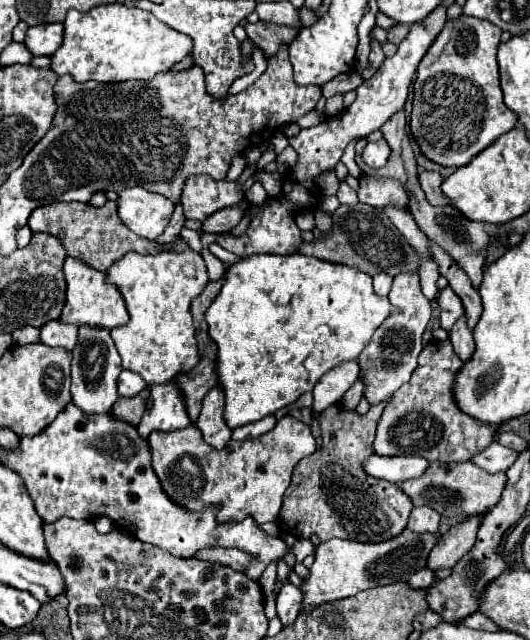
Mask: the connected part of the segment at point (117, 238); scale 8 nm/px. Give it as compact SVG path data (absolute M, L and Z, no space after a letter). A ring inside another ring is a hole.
M108 201L104 207L98 207L98 209L88 203L50 203L50 205L44 205L44 207L38 207L32 211L32 215L28 219L28 227L32 233L54 235L64 245L66 255L70 255L98 271L106 271L114 261L124 257L128 251L158 253L164 249L182 251L186 247L186 243L180 237L172 245L160 247L154 241L146 241L146 239L138 237L136 233L130 233L126 229L126 225L122 225L122 221L118 221L114 201Z

